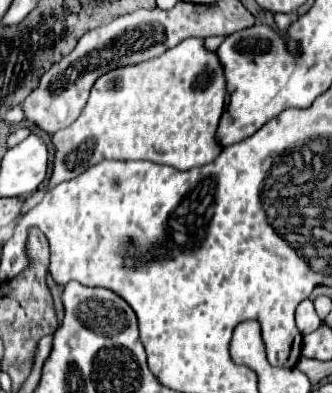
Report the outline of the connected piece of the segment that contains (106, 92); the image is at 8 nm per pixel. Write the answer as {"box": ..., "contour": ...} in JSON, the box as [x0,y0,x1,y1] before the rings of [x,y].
{"box":[48,38,226,186],"contour":[[[188,38],[166,50],[162,56],[142,64],[110,70],[92,86],[90,98],[78,120],[52,136],[54,164],[48,186],[72,180],[88,170],[88,166],[94,166],[102,160],[150,160],[154,164],[172,166],[176,170],[190,170],[212,162],[222,150],[214,142],[214,130],[224,110],[224,96],[226,82],[222,78],[222,66],[218,66],[214,52],[204,50],[200,38]]]}

